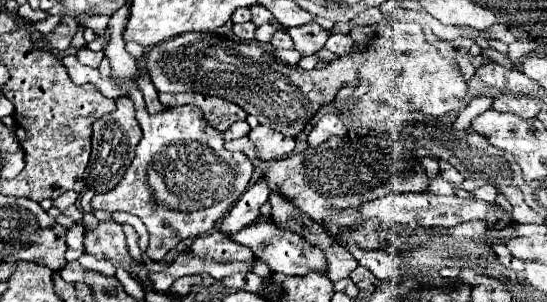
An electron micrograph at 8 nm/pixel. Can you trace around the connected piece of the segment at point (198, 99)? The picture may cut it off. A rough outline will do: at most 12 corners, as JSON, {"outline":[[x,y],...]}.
{"outline":[[198,92],[160,94],[166,108],[198,106],[218,132],[246,112],[228,100]]}

